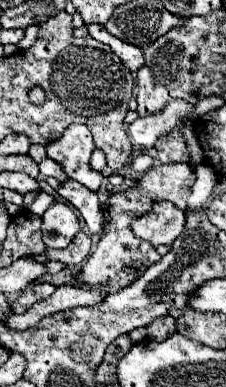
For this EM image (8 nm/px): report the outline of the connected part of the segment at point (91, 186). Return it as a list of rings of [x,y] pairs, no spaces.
[[[72,124],[70,128],[66,128],[62,138],[58,138],[46,146],[48,158],[58,162],[62,166],[62,170],[68,174],[68,178],[72,178],[72,180],[80,182],[82,186],[86,186],[88,190],[96,192],[100,188],[104,176],[100,172],[94,172],[88,168],[92,150],[94,150],[92,132],[90,132],[90,128],[86,128],[82,124]]]

